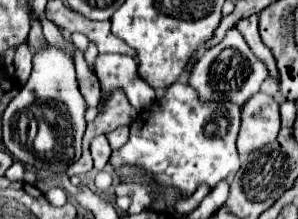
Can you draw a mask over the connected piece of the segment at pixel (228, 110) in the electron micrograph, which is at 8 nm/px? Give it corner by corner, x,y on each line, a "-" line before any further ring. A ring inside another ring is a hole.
176,82
168,88
164,98
156,100
152,108
138,114
130,126
130,140
120,150
112,152
110,164
114,168
144,168
158,184
158,192
172,186
182,198
192,196
200,184
214,188
220,180
240,168
236,150
240,112
242,106
232,102
202,102
192,86

